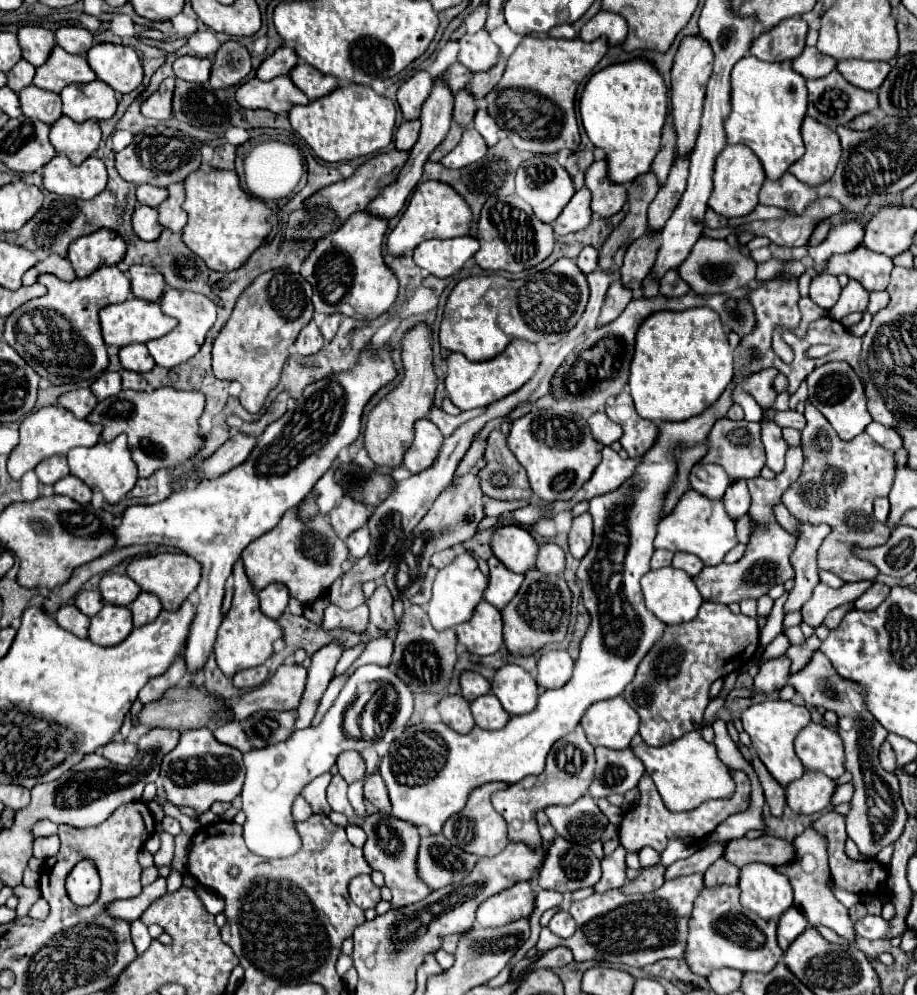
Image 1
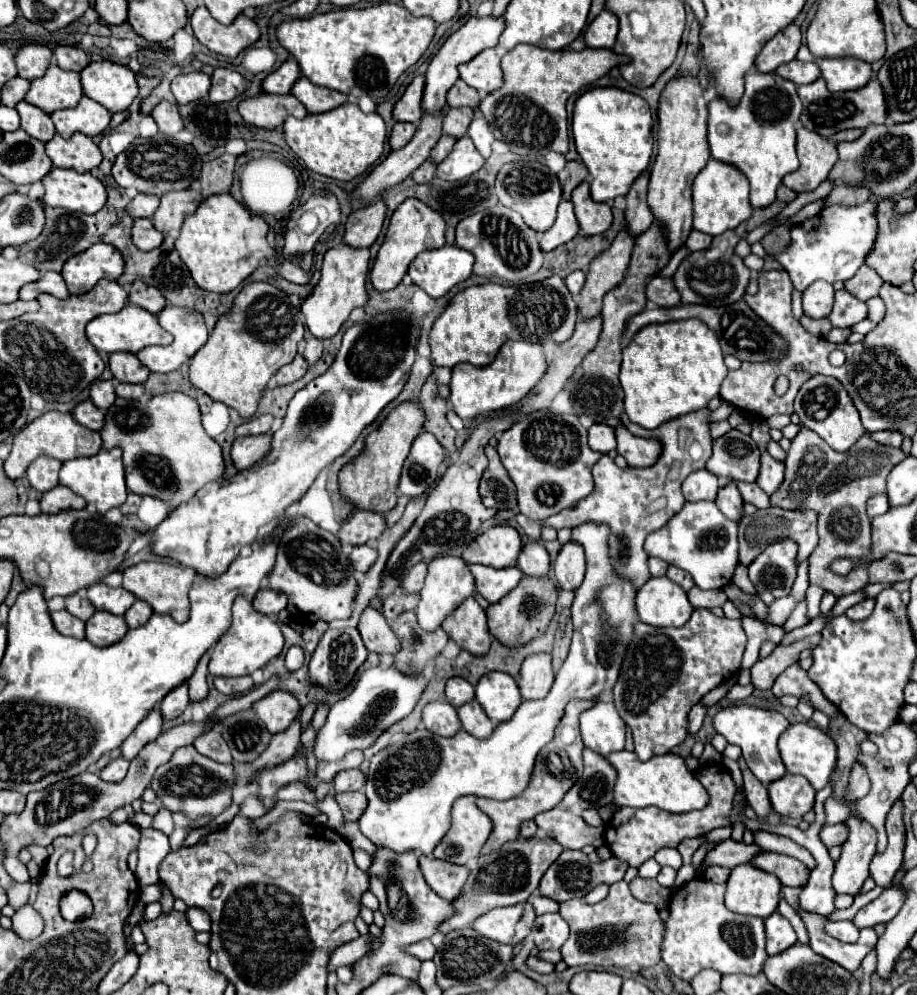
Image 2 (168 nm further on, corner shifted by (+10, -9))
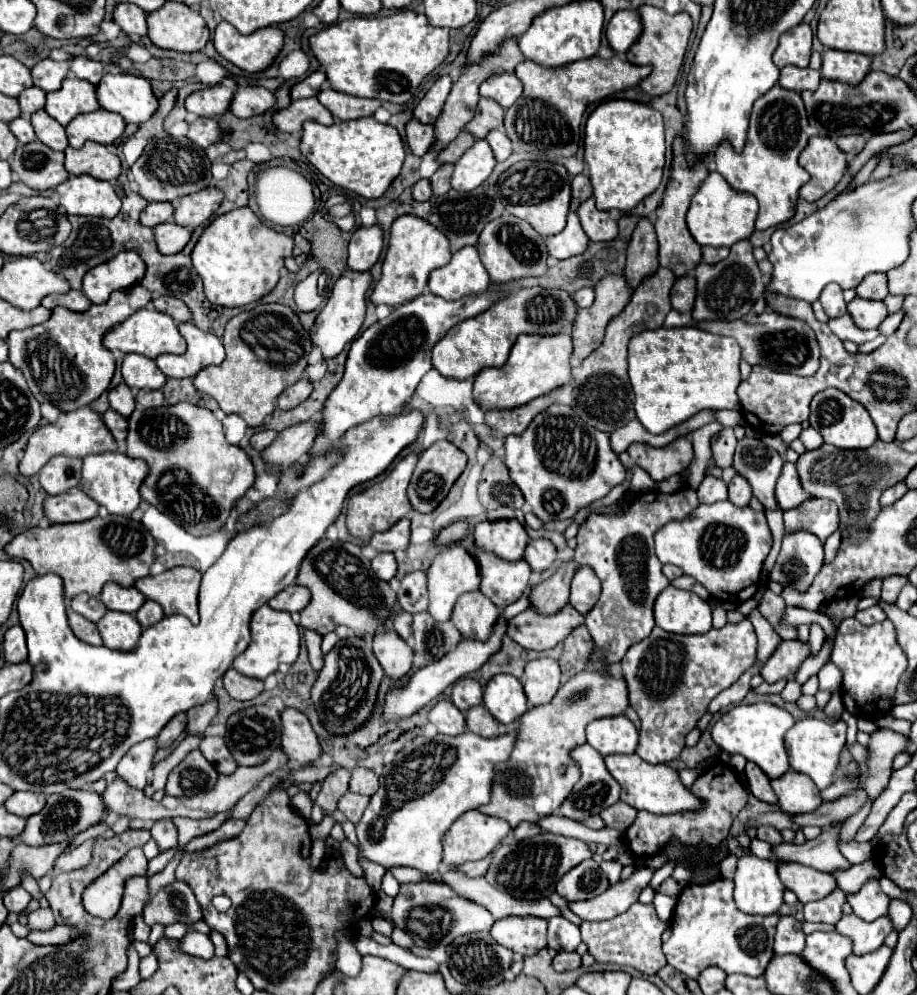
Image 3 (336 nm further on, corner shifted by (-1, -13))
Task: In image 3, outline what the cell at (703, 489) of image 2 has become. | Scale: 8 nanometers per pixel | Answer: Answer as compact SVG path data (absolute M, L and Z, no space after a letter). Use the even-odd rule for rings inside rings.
M706 475L698 487L698 499L700 499L700 503L718 503L718 501L728 499L726 491L728 489L726 489L726 483L722 479Z

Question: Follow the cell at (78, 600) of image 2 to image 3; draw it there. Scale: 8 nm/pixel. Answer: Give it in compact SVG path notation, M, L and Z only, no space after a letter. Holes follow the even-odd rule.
M82 593L80 597L74 597L74 599L72 599L72 609L74 609L76 613L84 615L86 619L94 621L94 623L106 613L104 603L102 603L98 597L88 597L86 593Z

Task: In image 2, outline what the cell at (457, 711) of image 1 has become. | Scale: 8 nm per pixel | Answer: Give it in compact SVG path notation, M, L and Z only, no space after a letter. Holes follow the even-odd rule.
M433 701L423 707L425 727L441 737L455 735L461 729L457 709L453 709L447 701Z

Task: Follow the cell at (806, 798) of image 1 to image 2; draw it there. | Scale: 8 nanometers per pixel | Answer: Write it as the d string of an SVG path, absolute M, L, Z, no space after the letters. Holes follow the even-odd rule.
M783 775L769 785L769 799L781 817L803 817L813 809L815 789L801 775Z

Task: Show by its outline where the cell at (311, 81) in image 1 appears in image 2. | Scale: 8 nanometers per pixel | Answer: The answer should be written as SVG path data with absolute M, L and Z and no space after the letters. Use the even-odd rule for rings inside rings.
M299 77L291 89L291 95L295 95L309 113L321 113L339 107L347 101L347 95L337 93L333 89L317 87L307 77Z

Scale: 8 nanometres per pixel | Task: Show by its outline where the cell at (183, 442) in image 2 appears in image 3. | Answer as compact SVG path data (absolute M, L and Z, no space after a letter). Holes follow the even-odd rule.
M176 403L158 409L136 409L128 423L128 457L144 459L150 465L150 475L140 487L142 499L194 537L222 531L232 507L254 485L256 475L246 451L226 441L222 423L212 411Z

